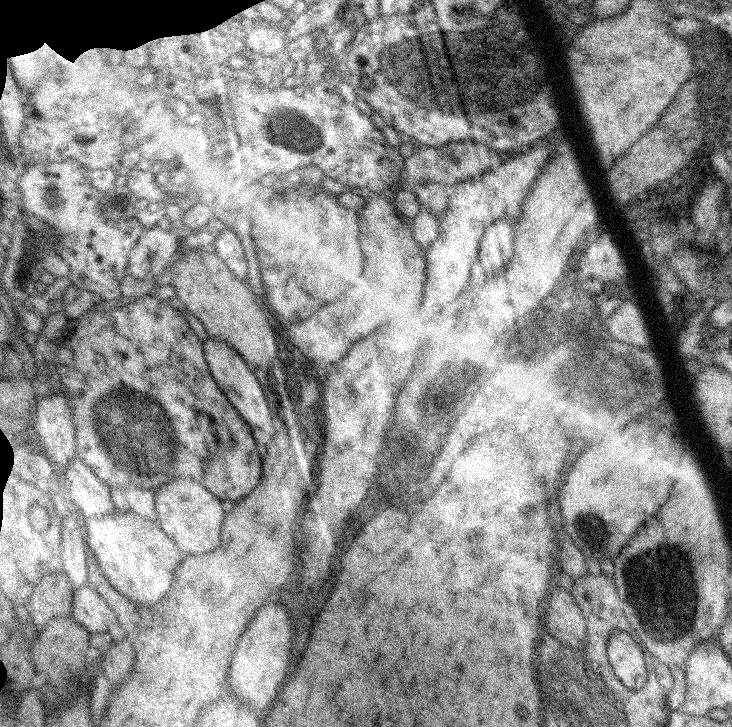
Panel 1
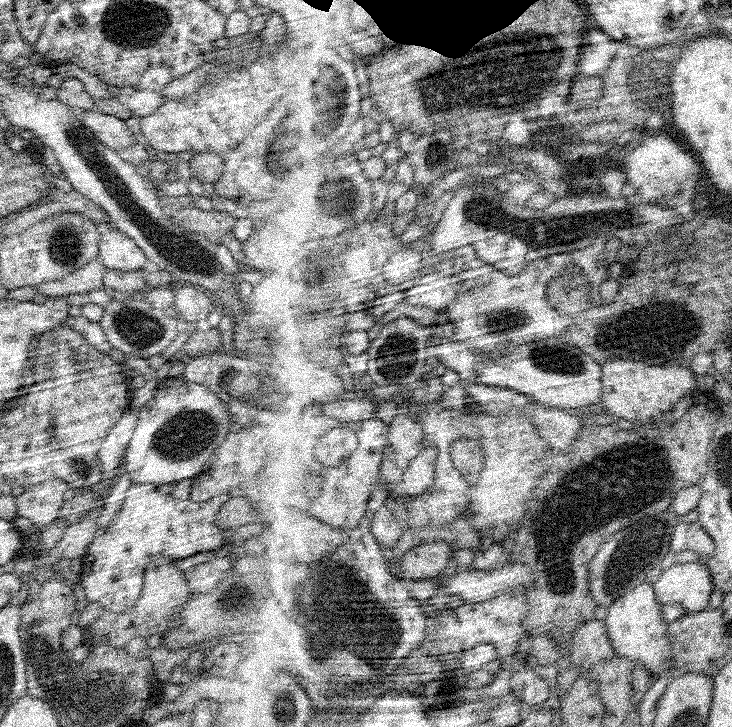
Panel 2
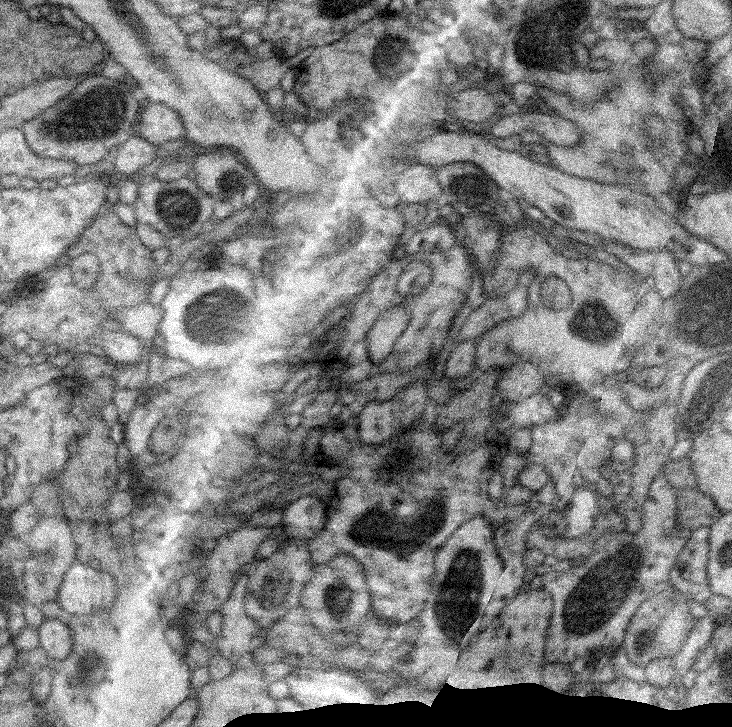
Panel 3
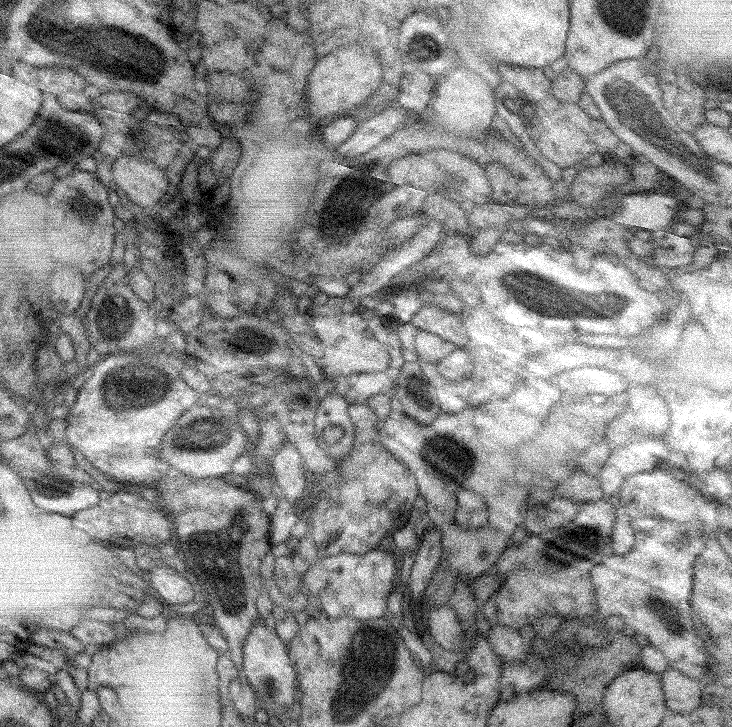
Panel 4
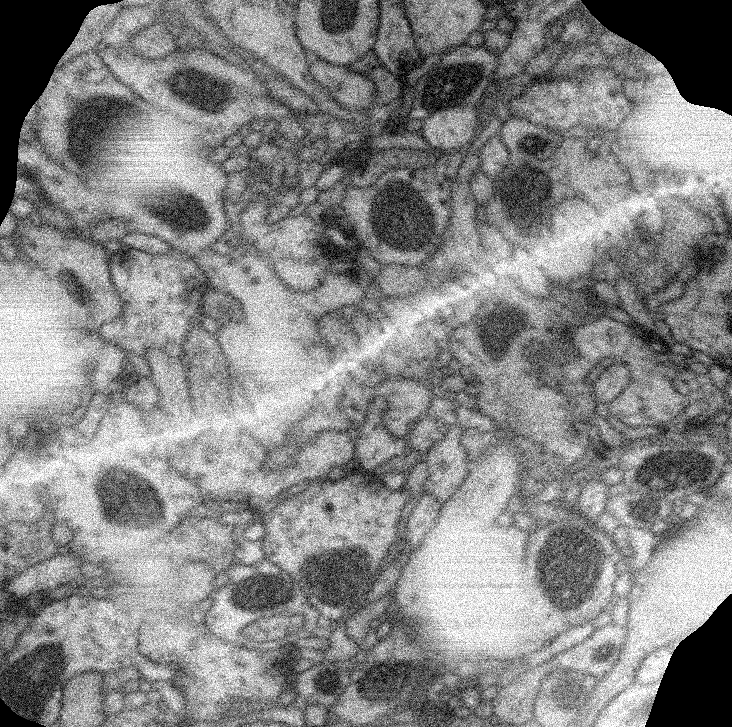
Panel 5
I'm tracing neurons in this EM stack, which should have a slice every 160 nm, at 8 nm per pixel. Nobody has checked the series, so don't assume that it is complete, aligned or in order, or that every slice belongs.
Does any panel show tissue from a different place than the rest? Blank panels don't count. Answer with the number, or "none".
1

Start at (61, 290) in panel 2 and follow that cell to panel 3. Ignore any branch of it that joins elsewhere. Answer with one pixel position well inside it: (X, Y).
(9, 154)

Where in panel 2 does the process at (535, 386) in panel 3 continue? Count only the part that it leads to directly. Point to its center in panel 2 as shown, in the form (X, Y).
(427, 560)

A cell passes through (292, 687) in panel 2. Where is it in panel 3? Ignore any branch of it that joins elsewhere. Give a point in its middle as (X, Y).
(335, 598)

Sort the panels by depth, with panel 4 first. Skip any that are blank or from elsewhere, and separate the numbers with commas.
4, 5, 3, 2

